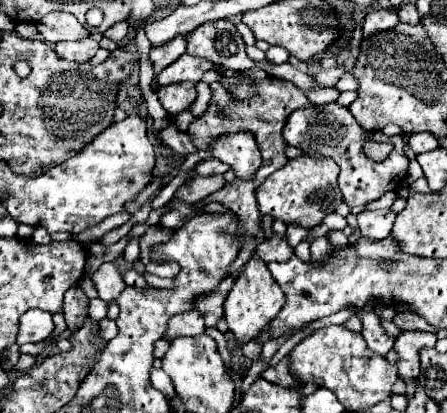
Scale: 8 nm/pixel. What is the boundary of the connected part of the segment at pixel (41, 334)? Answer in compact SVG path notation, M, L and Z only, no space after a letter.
M30 310L20 318L20 332L16 344L22 346L26 342L42 342L52 334L52 330L54 330L54 322L48 312Z

